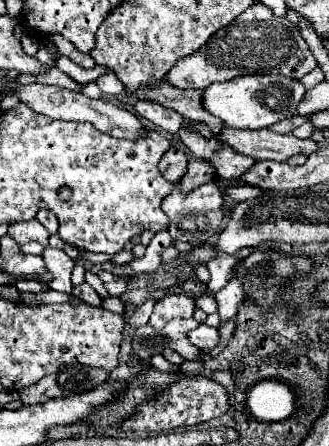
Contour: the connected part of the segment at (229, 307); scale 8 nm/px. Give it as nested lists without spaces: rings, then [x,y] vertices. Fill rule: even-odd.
[[[230,279],[228,285],[220,291],[210,291],[208,285],[206,287],[206,293],[212,295],[220,307],[220,317],[222,317],[222,323],[228,323],[232,321],[236,315],[238,315],[238,307],[242,305],[244,301],[244,291],[242,291],[242,283],[238,279]]]

